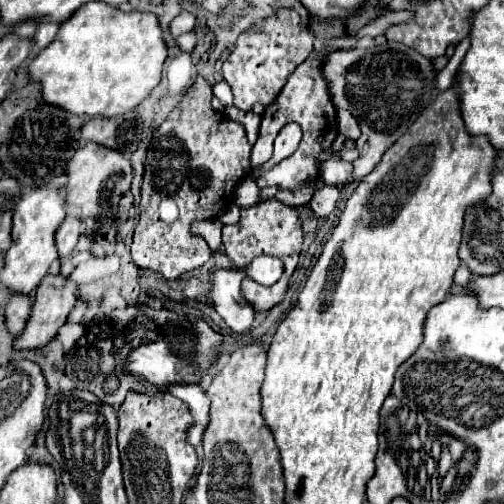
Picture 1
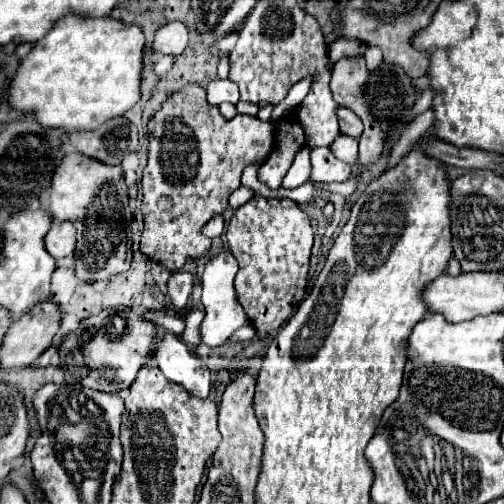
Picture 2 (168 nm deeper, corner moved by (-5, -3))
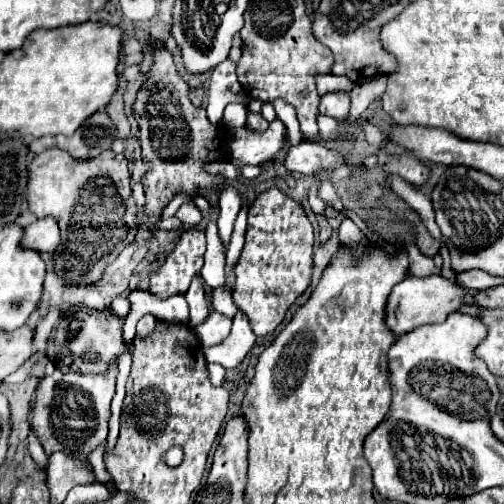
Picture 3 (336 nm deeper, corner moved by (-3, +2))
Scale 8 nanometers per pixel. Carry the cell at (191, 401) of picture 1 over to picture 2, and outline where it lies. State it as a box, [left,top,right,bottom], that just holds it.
[154,332,210,398]

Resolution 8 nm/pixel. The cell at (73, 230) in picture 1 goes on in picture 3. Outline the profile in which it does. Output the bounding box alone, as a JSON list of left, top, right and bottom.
[22,217,60,253]

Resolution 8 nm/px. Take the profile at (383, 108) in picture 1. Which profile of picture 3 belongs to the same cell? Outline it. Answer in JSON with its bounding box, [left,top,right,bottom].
[316,75,356,95]

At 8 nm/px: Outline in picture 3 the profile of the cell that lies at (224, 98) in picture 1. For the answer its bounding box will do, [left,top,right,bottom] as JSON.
[206,61,243,123]

